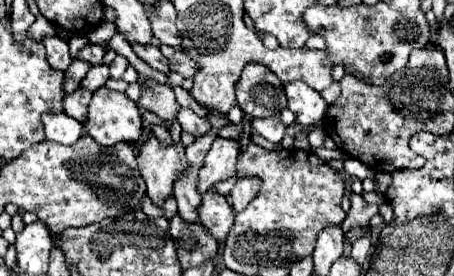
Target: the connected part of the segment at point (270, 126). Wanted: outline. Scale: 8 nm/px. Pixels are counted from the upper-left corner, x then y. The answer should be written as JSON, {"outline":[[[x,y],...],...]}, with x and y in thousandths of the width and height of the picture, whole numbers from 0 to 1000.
{"outline":[[[581,424],[581,431],[555,431],[555,482],[577,489],[586,511],[612,525],[626,496],[630,453],[617,438],[617,424]]]}

